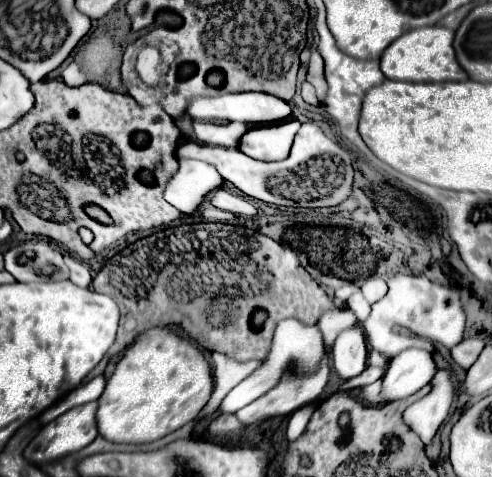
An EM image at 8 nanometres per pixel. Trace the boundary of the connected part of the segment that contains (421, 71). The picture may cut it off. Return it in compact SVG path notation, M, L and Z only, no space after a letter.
M445 26L415 28L399 36L381 56L381 70L391 80L413 80L413 82L445 82L445 80L467 80L467 72L457 64L453 50L455 32Z

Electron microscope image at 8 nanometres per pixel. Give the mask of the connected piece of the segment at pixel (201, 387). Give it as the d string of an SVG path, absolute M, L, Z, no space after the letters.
M151 328L125 350L99 398L99 434L117 444L159 440L187 422L207 404L213 390L211 368L201 350L169 328Z

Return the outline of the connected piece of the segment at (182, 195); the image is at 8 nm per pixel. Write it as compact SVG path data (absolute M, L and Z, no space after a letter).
M179 158L179 170L169 180L165 200L183 214L193 214L203 202L205 194L219 188L223 178L219 172L201 160Z

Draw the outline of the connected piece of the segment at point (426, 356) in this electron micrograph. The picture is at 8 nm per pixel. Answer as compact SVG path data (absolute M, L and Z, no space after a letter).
M409 348L393 356L383 376L383 394L387 402L401 400L427 386L437 372L429 352Z

